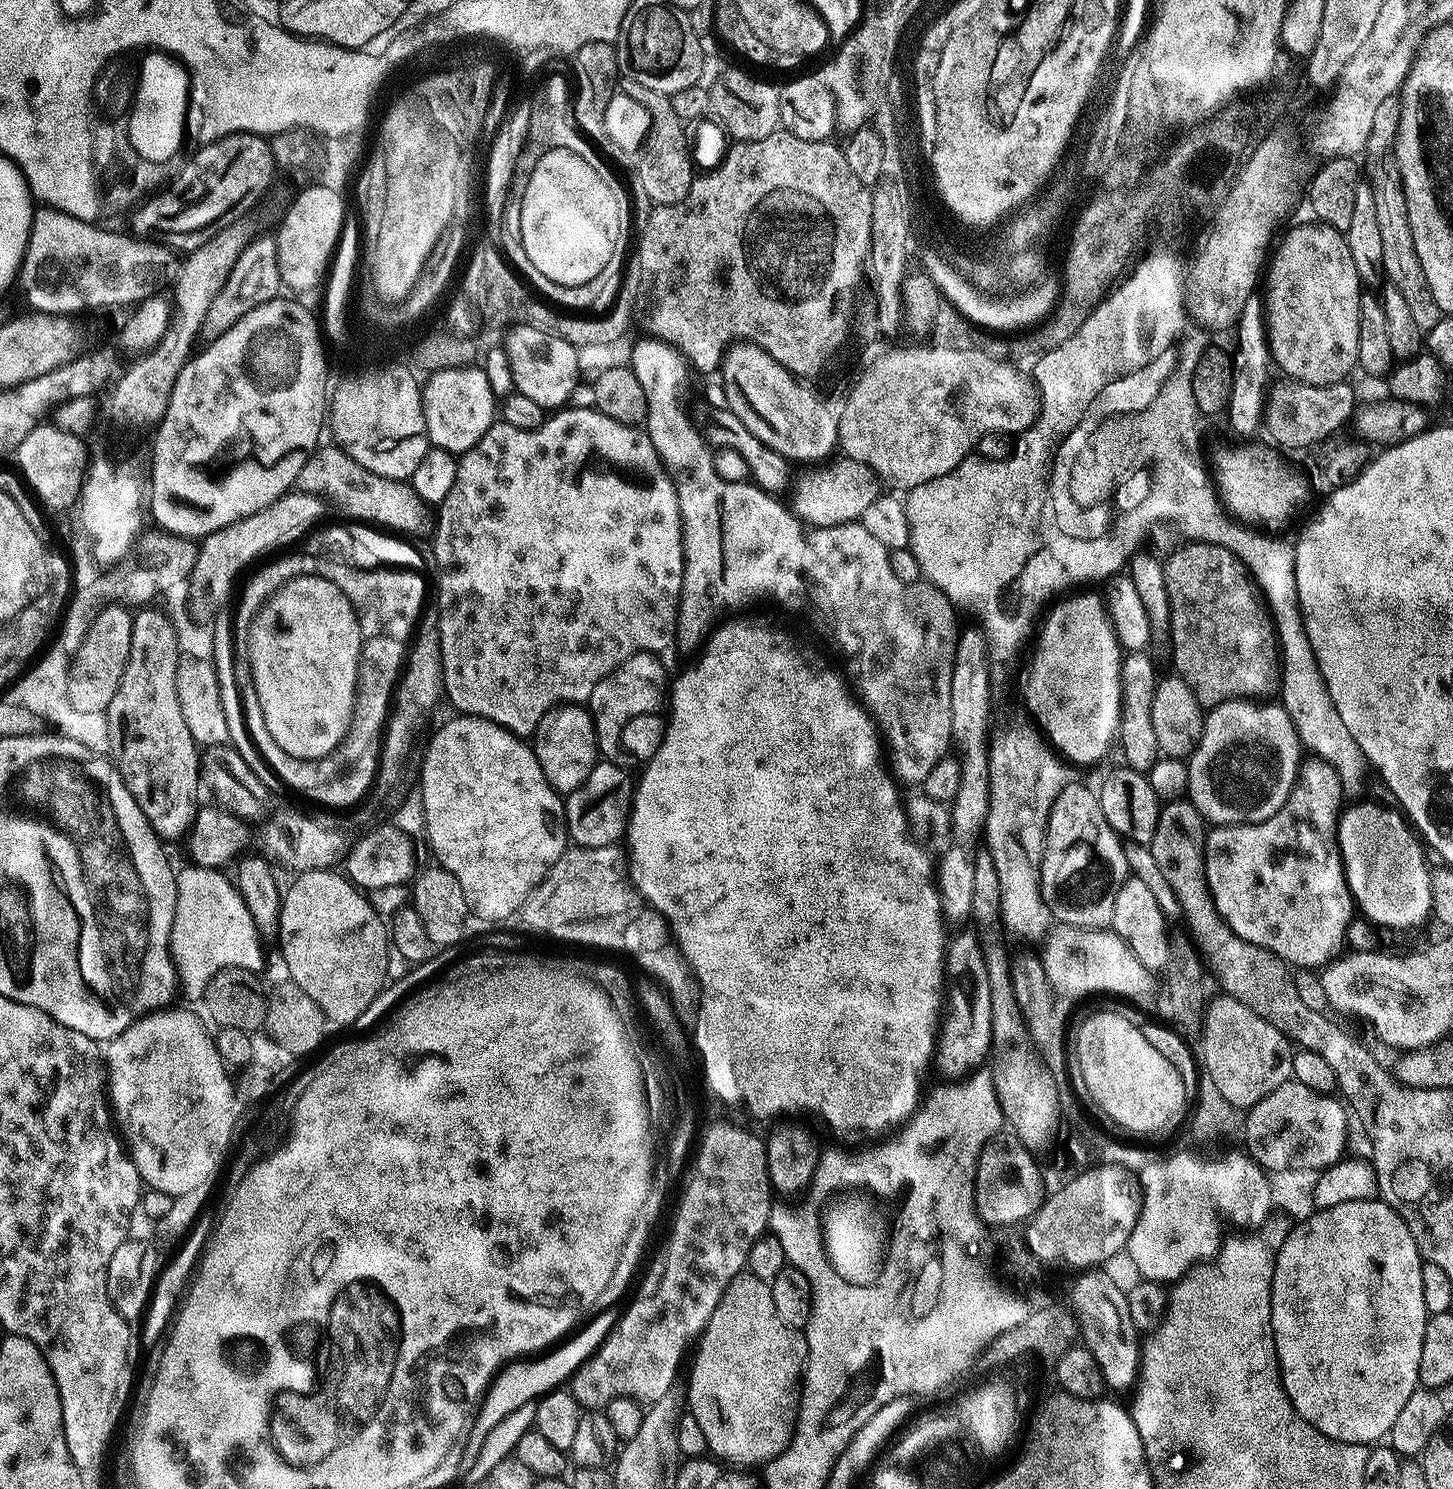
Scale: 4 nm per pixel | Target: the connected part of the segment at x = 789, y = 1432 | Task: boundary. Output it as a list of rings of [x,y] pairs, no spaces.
[[[745,1270],[726,1286],[708,1325],[698,1336],[696,1357],[686,1387],[686,1408],[706,1434],[706,1446],[717,1461],[729,1460],[732,1466],[763,1466],[777,1460],[788,1448],[800,1413],[800,1389],[804,1365],[808,1363],[808,1341],[801,1329],[786,1326],[774,1310],[771,1283]]]

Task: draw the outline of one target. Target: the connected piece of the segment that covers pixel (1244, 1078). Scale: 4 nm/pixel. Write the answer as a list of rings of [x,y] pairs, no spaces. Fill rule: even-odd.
[[[1216,994],[1207,1001],[1200,1047],[1205,1055],[1202,1067],[1210,1072],[1219,1093],[1239,1110],[1253,1108],[1266,1094],[1293,1079],[1294,1048],[1288,1037],[1233,996]]]

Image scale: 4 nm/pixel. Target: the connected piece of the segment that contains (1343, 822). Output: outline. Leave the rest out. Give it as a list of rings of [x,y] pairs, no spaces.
[[[1364,802],[1349,803],[1341,811],[1340,827],[1336,834],[1355,907],[1364,911],[1361,912],[1363,919],[1377,926],[1386,924],[1390,928],[1412,928],[1424,919],[1429,919],[1432,911],[1432,874],[1430,863],[1424,857],[1425,845],[1410,827],[1409,821],[1395,807],[1383,808],[1380,804],[1360,803]]]

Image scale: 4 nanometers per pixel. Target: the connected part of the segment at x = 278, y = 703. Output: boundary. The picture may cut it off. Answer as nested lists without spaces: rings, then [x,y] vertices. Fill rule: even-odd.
[[[299,576],[282,586],[264,604],[259,605],[252,629],[248,632],[248,660],[252,663],[252,684],[256,687],[256,700],[260,703],[262,723],[294,758],[313,762],[331,757],[343,742],[355,707],[356,674],[362,643],[360,623],[351,602],[330,582],[321,576]]]

